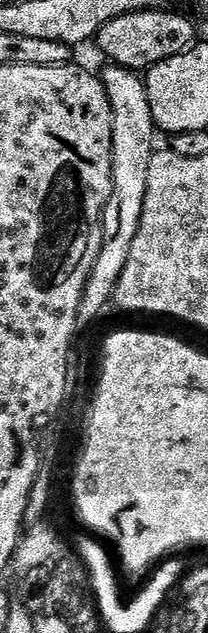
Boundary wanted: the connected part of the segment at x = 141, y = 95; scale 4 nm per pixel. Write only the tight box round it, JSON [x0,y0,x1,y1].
[80,64,158,322]

